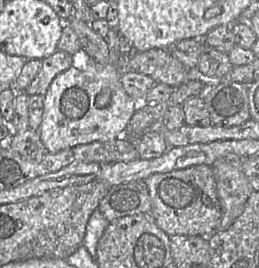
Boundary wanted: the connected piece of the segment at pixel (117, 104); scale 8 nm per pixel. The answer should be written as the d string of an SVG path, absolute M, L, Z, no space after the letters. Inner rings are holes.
M110 29L107 34L107 44L111 52L111 64L97 62L94 70L80 71L70 67L58 74L51 82L44 95L44 110L39 137L49 153L57 153L77 145L92 142L108 142L124 135L127 125L139 108L139 102L130 97L120 82L117 70L118 35ZM103 90L110 90L111 100L105 107L97 107L95 100Z

